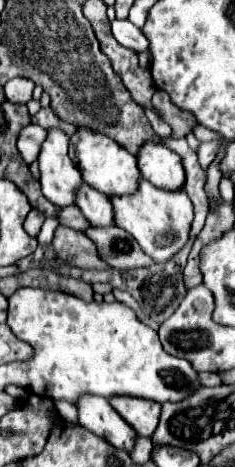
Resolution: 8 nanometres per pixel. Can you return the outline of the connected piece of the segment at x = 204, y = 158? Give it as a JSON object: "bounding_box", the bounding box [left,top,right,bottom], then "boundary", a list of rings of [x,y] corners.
{"bounding_box":[197,142,219,170],"boundary":[[[205,142],[205,144],[201,144],[201,146],[199,146],[199,150],[197,150],[199,164],[207,170],[207,168],[209,168],[209,164],[215,160],[217,152],[219,152],[219,142]]]}

